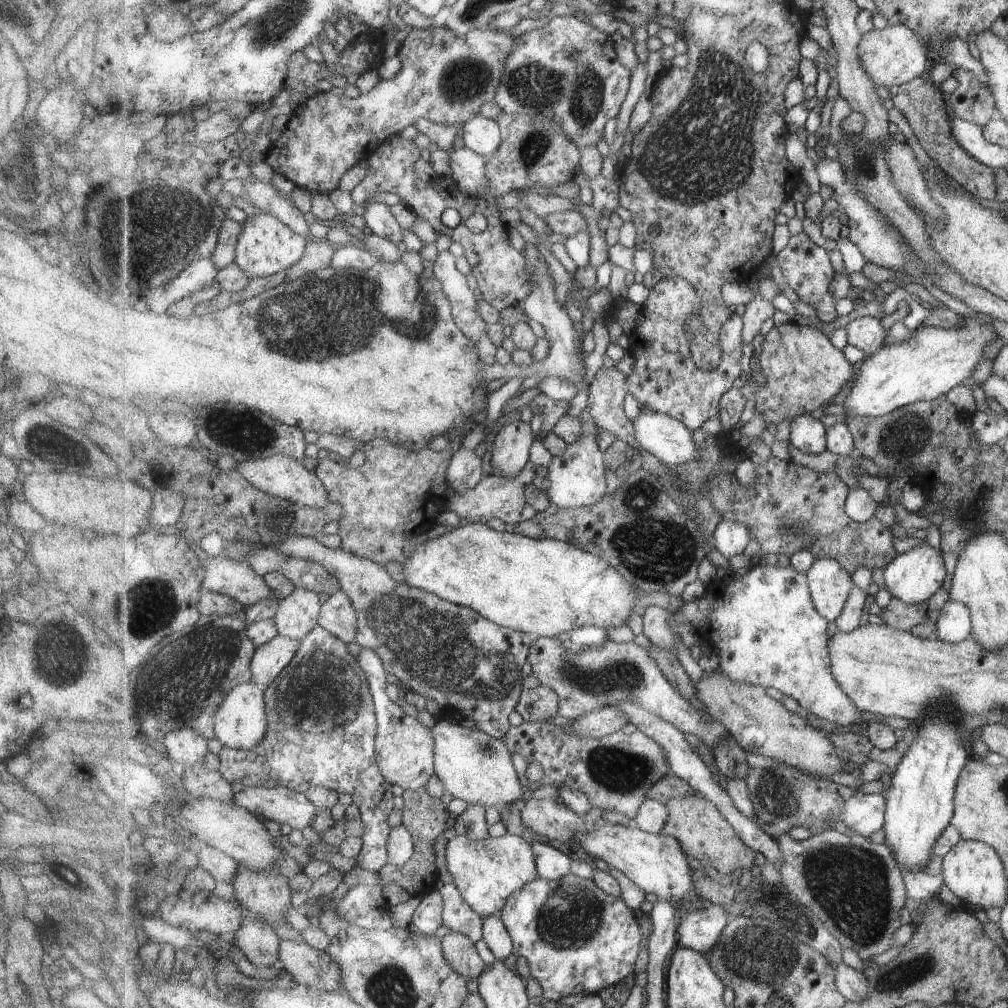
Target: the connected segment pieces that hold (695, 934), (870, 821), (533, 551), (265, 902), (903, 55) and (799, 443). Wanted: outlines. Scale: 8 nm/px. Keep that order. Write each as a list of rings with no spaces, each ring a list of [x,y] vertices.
[[[712,903],[699,912],[680,917],[678,939],[681,946],[709,954],[709,950],[719,944],[721,932],[732,918],[729,909]]]
[[[857,793],[841,806],[841,821],[863,836],[883,829],[886,821],[887,798],[881,793]]]
[[[466,524],[444,533],[443,536],[417,544],[410,553],[411,554],[405,559],[405,568],[403,568],[409,586],[437,594],[437,596],[440,596],[442,599],[448,600],[456,605],[476,609],[478,613],[481,613],[481,616],[493,621],[495,624],[500,624],[511,630],[529,633],[535,638],[555,638],[556,636],[563,635],[564,632],[573,632],[573,630],[583,628],[584,626],[597,626],[597,628],[602,628],[603,630],[627,626],[629,616],[637,611],[640,612],[644,605],[644,598],[642,600],[637,598],[637,593],[632,589],[633,584],[606,560],[590,552],[585,552],[585,549],[579,548],[577,545],[569,544],[562,540],[534,539],[519,533],[511,533],[507,530],[499,532],[493,530],[493,528],[489,528],[487,524]]]
[[[239,865],[239,872],[233,882],[235,898],[244,906],[249,914],[264,918],[271,926],[286,922],[285,914],[291,908],[291,886],[285,875],[267,876],[261,872],[253,872],[246,866]]]
[[[887,24],[885,28],[873,29],[861,38],[859,56],[861,56],[861,64],[865,66],[863,70],[869,72],[875,86],[877,88],[886,86],[890,89],[891,87],[904,85],[919,77],[927,77],[932,66],[927,47],[927,42],[917,36],[912,28],[907,28],[904,24]]]
[[[816,415],[798,416],[790,424],[791,444],[803,454],[823,454],[828,449],[828,428]]]

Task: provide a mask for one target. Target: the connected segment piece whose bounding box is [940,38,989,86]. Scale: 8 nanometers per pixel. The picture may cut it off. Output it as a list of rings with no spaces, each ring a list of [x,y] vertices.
[[[951,38],[947,40],[945,46],[940,48],[940,55],[945,61],[955,65],[955,68],[965,68],[965,70],[977,74],[979,80],[981,80],[985,86],[989,86],[989,84],[987,84],[987,82],[989,82],[989,74],[987,74],[983,62],[981,62],[981,59],[977,60],[977,58],[971,56],[969,43],[965,42],[965,40],[961,40],[961,38]]]

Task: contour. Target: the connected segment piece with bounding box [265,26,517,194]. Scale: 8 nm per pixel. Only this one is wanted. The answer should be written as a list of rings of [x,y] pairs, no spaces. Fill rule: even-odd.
[[[490,26],[475,28],[475,30],[471,30],[463,35],[454,33],[453,30],[449,30],[445,27],[412,28],[408,36],[401,43],[396,54],[396,56],[401,58],[401,62],[403,62],[403,70],[401,70],[399,74],[395,74],[395,76],[390,79],[380,77],[378,83],[370,91],[363,95],[360,94],[356,99],[346,97],[344,94],[335,90],[328,93],[317,93],[313,98],[308,97],[303,104],[295,106],[291,114],[291,120],[287,123],[281,136],[274,142],[265,161],[270,165],[273,172],[281,174],[281,176],[290,180],[295,186],[300,186],[319,193],[329,194],[330,192],[336,191],[337,188],[339,188],[339,184],[341,184],[341,178],[343,178],[353,166],[357,166],[361,160],[367,160],[383,143],[394,137],[398,137],[399,132],[405,130],[407,126],[415,125],[417,120],[427,119],[431,120],[431,122],[437,122],[437,124],[445,124],[445,126],[449,125],[459,128],[460,123],[467,124],[472,118],[479,115],[483,106],[485,106],[487,102],[493,102],[495,96],[497,96],[497,88],[499,88],[501,78],[503,78],[503,72],[505,72],[505,60],[507,60],[509,52],[515,48],[515,40],[517,40],[517,36],[511,36],[507,31],[494,29]]]

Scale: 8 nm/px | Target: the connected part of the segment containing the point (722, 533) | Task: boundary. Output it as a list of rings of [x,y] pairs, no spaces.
[[[721,521],[713,532],[713,540],[715,548],[727,559],[743,554],[743,550],[751,542],[751,532],[739,522]]]

